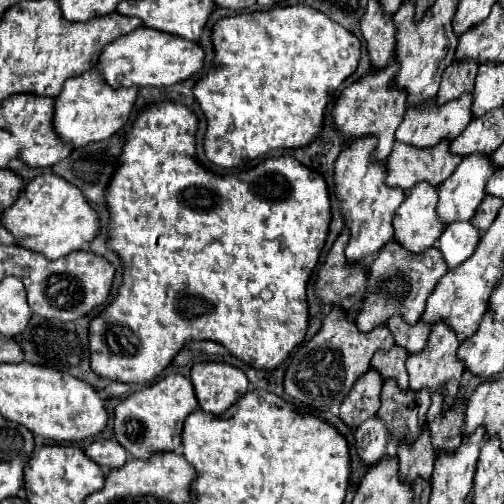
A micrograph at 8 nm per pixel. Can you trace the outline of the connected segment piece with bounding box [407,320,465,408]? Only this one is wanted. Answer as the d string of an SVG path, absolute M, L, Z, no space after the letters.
M439 320L437 324L433 324L433 330L431 330L429 340L427 340L427 346L421 352L411 354L407 358L409 388L411 390L429 388L433 392L437 386L445 384L445 406L443 408L449 408L453 404L453 400L457 398L459 382L461 382L463 372L465 372L463 370L463 362L457 360L457 348L459 348L459 344L461 344L461 340L459 340L457 332L453 332L453 328L449 328L449 324L445 320Z

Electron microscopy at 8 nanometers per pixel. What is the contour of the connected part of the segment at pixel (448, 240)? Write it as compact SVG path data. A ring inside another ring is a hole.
M469 220L455 222L451 224L451 228L445 228L445 232L441 234L439 250L443 252L447 266L455 268L475 252L479 240L481 232Z

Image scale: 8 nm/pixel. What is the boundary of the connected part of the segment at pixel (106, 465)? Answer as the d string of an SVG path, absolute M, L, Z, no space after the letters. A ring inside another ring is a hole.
M97 440L85 448L85 454L95 460L103 470L121 468L129 458L127 450L117 440Z

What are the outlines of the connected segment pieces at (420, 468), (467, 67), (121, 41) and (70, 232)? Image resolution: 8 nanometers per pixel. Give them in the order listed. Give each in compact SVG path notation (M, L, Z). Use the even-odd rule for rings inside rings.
M423 424L423 432L419 434L419 440L415 440L415 444L399 444L397 456L399 456L399 476L403 480L413 482L417 476L423 476L425 480L431 478L437 454L431 444L427 424Z
M461 60L447 66L441 78L439 92L437 92L437 102L445 104L461 96L465 90L473 90L477 70L479 70L479 62L475 60Z
M137 28L133 30L131 34L125 34L117 40L113 40L113 44L107 46L107 50L103 50L99 62L97 62L97 68L103 70L103 76L107 80L107 84L111 84L113 88L119 88L119 86L173 86L177 82L183 82L187 80L189 76L197 74L201 68L203 68L203 62L205 62L205 50L197 44L197 42L191 42L191 40L183 40L181 36L167 36L167 32L155 32L153 28Z
M51 172L39 174L33 182L29 182L21 192L19 200L1 214L1 220L5 228L19 238L19 246L43 252L49 260L85 248L89 242L95 240L101 228L101 218L91 208L91 204L87 204L83 192Z

